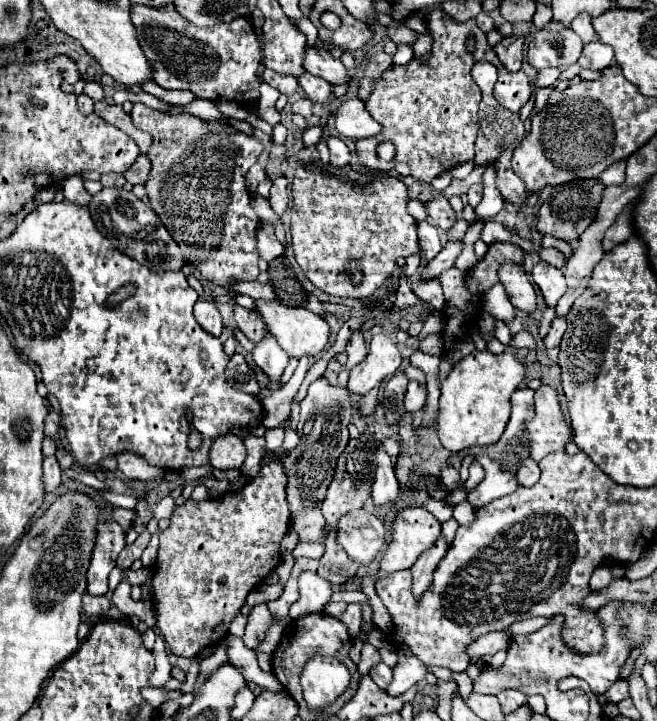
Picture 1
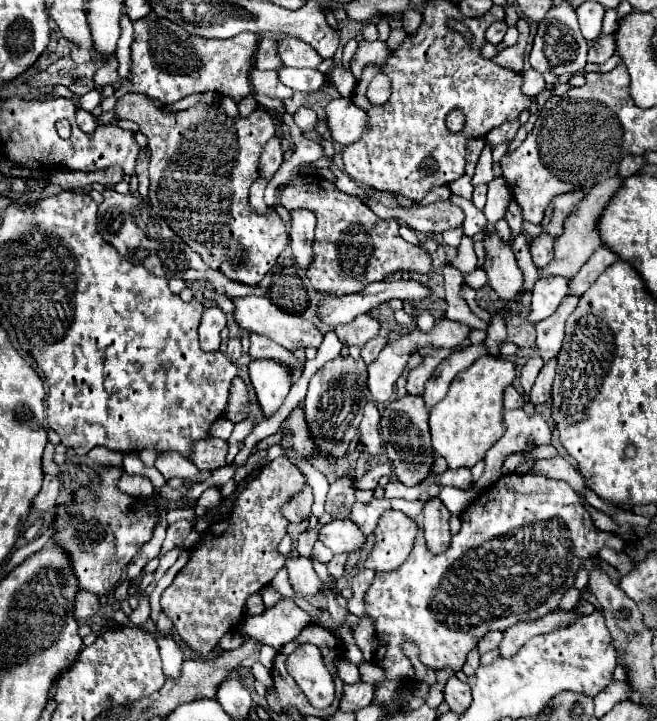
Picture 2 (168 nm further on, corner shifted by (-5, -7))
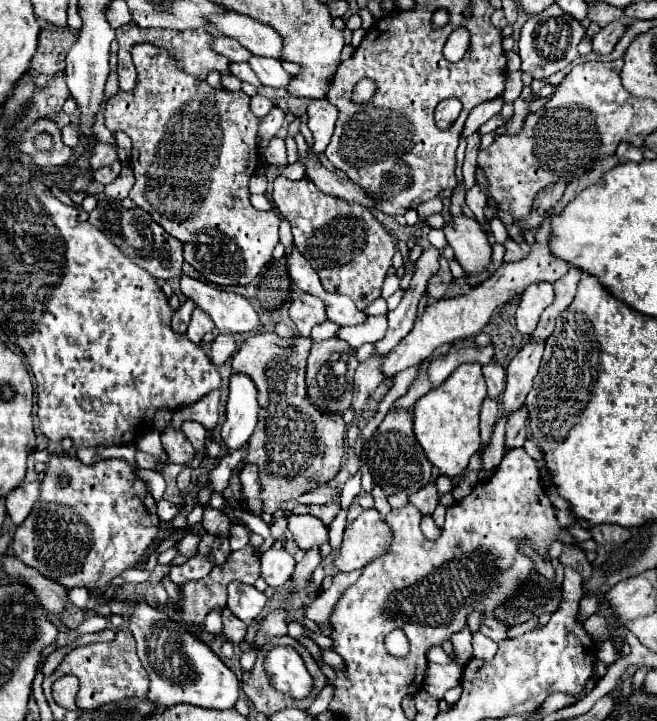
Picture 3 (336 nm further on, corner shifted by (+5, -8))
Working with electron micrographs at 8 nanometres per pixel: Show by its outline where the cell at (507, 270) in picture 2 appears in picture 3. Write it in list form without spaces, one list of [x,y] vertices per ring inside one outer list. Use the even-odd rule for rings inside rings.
[[[450,215],[452,221],[444,223],[442,231],[448,245],[454,249],[456,259],[462,263],[466,275],[484,271],[492,259],[492,247],[474,217]]]

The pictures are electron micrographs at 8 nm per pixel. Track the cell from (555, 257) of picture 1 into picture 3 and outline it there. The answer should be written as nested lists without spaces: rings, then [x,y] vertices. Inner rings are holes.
[[[510,239],[504,243],[504,247],[506,247],[506,255],[504,255],[506,261],[520,261],[530,251],[528,243],[516,243],[516,241],[510,241]]]

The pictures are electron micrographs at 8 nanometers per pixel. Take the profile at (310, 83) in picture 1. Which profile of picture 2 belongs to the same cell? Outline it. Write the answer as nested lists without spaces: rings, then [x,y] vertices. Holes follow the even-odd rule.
[[[280,68],[280,80],[290,86],[294,92],[302,94],[316,94],[324,86],[324,74],[310,68]]]

